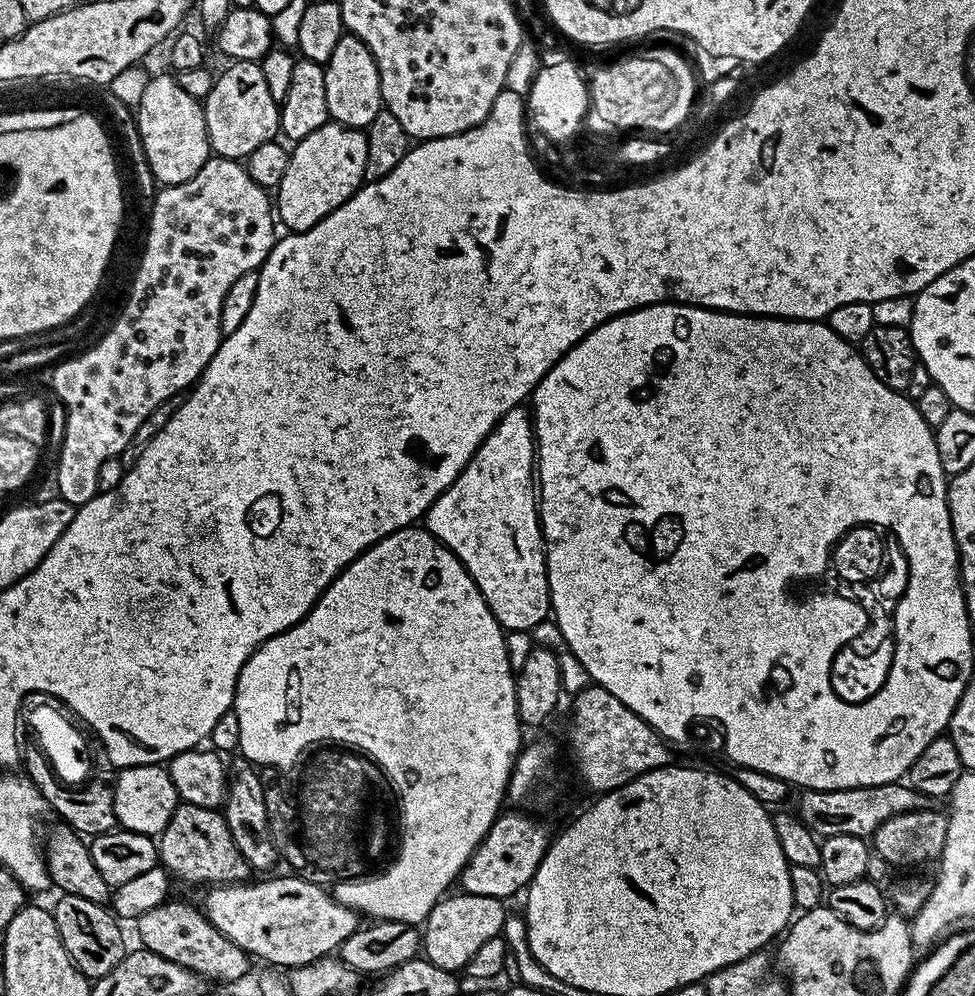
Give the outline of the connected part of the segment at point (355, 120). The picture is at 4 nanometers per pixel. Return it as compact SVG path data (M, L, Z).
M346 34L334 46L328 63L324 65L326 74L326 106L333 121L347 128L366 130L370 122L382 111L380 98L380 75L374 62L374 54L357 36Z

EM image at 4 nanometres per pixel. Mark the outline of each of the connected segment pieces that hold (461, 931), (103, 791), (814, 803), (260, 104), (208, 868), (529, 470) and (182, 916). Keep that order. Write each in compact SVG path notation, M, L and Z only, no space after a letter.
M469 892L460 896L452 895L445 895L444 899L432 907L428 919L423 921L422 952L434 966L442 966L442 970L447 972L459 973L467 969L470 957L489 938L503 933L506 904L498 898L486 898Z
M30 746L22 752L22 760L24 756L24 768L23 771L34 782L34 786L38 786L38 790L45 798L48 799L48 808L51 811L56 811L57 817L62 818L63 823L69 824L76 832L80 833L85 838L91 838L94 836L101 836L107 832L113 831L117 827L117 820L114 810L114 794L113 785L111 783L103 784L102 781L93 779L91 782L85 782L79 786L69 786L59 779L52 770L52 765L49 764L49 760L44 756L38 747Z
M907 783L879 784L878 786L858 786L857 788L839 788L829 792L804 790L799 793L800 801L794 807L800 821L815 832L817 837L834 834L854 834L870 838L882 822L894 818L894 814L912 812L925 807L926 797L908 787Z
M237 60L229 65L221 76L219 73L213 79L210 94L202 101L208 131L208 146L215 155L224 156L228 160L243 161L251 152L258 150L258 146L262 146L262 142L277 139L280 132L280 105L266 87L266 78L257 61Z
M181 803L169 824L158 836L158 860L173 877L188 884L220 886L225 882L244 882L250 872L224 820L223 811Z
M521 406L510 410L490 430L490 434L478 446L478 450L470 458L468 465L458 474L458 478L452 483L445 492L439 496L426 513L426 527L431 536L440 540L453 554L461 560L464 568L470 574L470 578L478 586L486 606L494 614L494 618L499 622L501 628L508 632L532 632L543 622L549 619L550 609L552 606L552 595L548 592L548 567L544 561L544 533L540 530L540 513L538 511L538 488L534 483L534 473L536 472L536 433L529 409Z
M175 898L159 904L154 910L142 914L134 928L147 951L158 954L186 971L216 980L240 980L248 972L250 957L230 938L226 938L208 921L199 907L183 904Z

